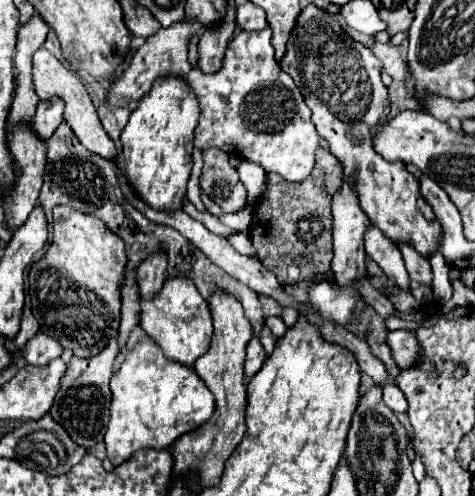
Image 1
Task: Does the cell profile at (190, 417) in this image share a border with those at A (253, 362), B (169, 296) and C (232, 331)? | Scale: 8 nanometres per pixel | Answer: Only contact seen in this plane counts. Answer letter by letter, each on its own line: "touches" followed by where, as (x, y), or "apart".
A: apart
B: touches (167, 356)
C: touches (214, 405)

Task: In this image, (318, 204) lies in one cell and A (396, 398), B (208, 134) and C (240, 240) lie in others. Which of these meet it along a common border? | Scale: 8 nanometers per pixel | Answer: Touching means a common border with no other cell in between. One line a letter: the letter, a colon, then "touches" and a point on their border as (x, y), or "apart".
A: apart
B: touches (302, 179)
C: touches (251, 244)

